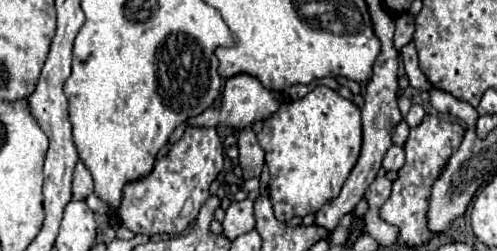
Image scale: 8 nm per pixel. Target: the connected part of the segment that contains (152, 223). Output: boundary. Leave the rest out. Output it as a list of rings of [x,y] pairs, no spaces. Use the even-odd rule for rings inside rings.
[[[188,125],[182,139],[172,145],[172,149],[168,151],[168,155],[164,159],[158,159],[154,163],[154,169],[146,177],[124,185],[122,199],[120,199],[118,207],[104,203],[96,195],[88,195],[86,205],[98,215],[106,215],[106,217],[118,215],[120,223],[136,235],[138,233],[140,235],[184,233],[188,229],[188,225],[196,219],[204,201],[208,199],[208,189],[222,169],[224,169],[222,141],[220,141],[216,129]],[[190,197],[194,201],[194,211],[188,217],[180,217],[180,211],[182,211],[186,199],[190,199]]]

